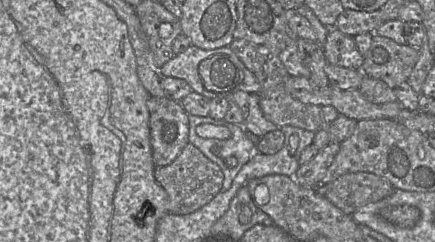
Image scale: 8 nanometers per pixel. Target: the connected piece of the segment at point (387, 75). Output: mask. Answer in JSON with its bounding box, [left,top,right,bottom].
[361,34,419,89]

